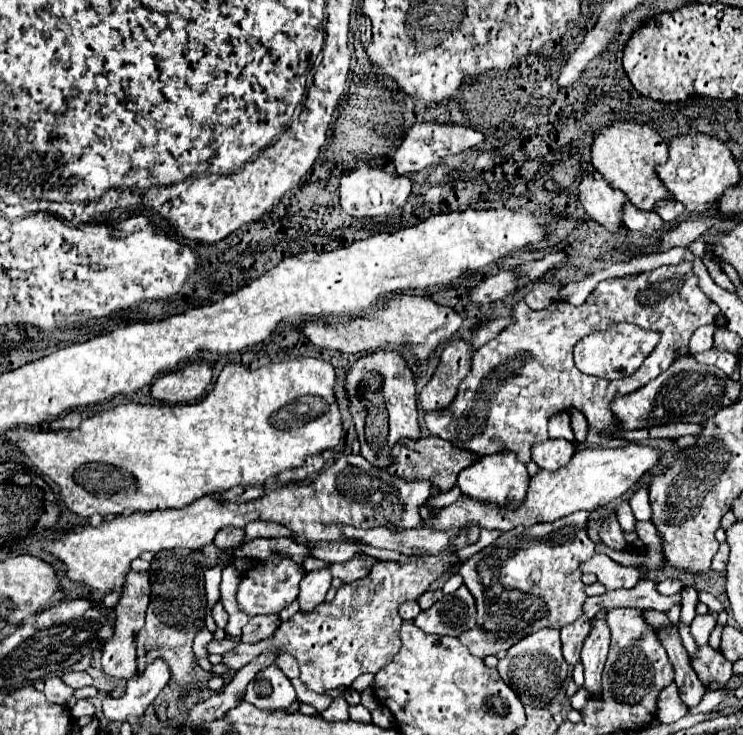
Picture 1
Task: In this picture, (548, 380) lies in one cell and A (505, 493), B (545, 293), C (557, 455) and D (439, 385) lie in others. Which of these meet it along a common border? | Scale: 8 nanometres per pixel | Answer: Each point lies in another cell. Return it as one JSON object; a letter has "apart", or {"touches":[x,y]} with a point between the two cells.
{"A":{"touches":[504,451]},"B":{"touches":[541,308]},"C":{"touches":[533,444]},"D":{"touches":[457,388]}}

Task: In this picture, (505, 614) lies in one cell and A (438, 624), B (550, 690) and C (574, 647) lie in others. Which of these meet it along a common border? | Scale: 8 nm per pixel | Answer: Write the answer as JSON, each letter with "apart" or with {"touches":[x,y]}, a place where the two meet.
{"A":{"touches":[469,591]},"B":{"touches":[533,632]},"C":{"touches":[572,621]}}

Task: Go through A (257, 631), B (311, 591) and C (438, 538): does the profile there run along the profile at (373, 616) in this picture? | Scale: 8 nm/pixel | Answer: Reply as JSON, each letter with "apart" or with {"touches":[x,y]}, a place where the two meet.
{"A":{"touches":[260,640]},"B":{"touches":[313,608]},"C":{"touches":[429,555]}}

